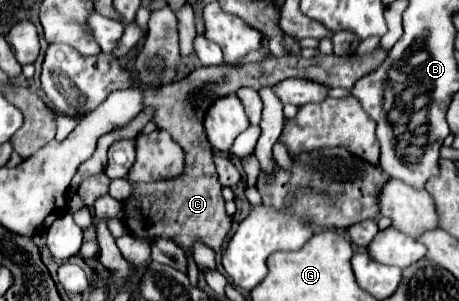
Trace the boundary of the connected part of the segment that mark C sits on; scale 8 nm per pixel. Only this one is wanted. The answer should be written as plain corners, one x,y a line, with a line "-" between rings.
374,51
368,57
348,55
348,57
336,57
336,55
316,55
312,59
304,59
300,55
280,57
266,57
262,61
246,63
246,65
216,65
216,67
198,67
188,77
180,79
172,87
162,89
144,89
144,101
142,109
152,107
154,115
152,121
158,129
164,129
176,139
176,143
184,149
184,171
170,179
158,179
152,183
130,183
132,193
128,199
122,201
124,205
124,223
126,229
136,239
154,241
154,239
170,239
184,251
192,251
196,241
202,241
212,251
220,251
226,235
232,229
232,217
224,211
224,199
220,195
220,181
214,165
214,153
208,143
208,137
204,133
204,117
208,107
224,97
232,95
242,87
262,89
272,87
284,79
298,77
316,81
326,87
344,87
352,89
354,83
374,71
386,55
382,51

